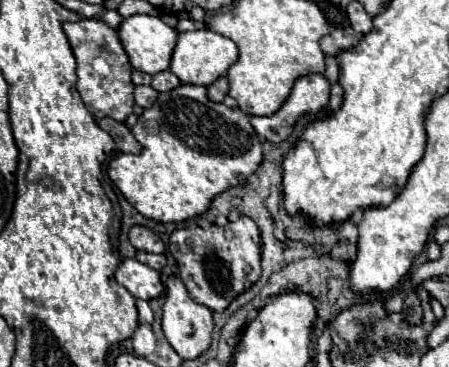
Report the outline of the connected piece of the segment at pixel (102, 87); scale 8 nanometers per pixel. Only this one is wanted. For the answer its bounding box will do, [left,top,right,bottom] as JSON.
[64,19,134,123]

